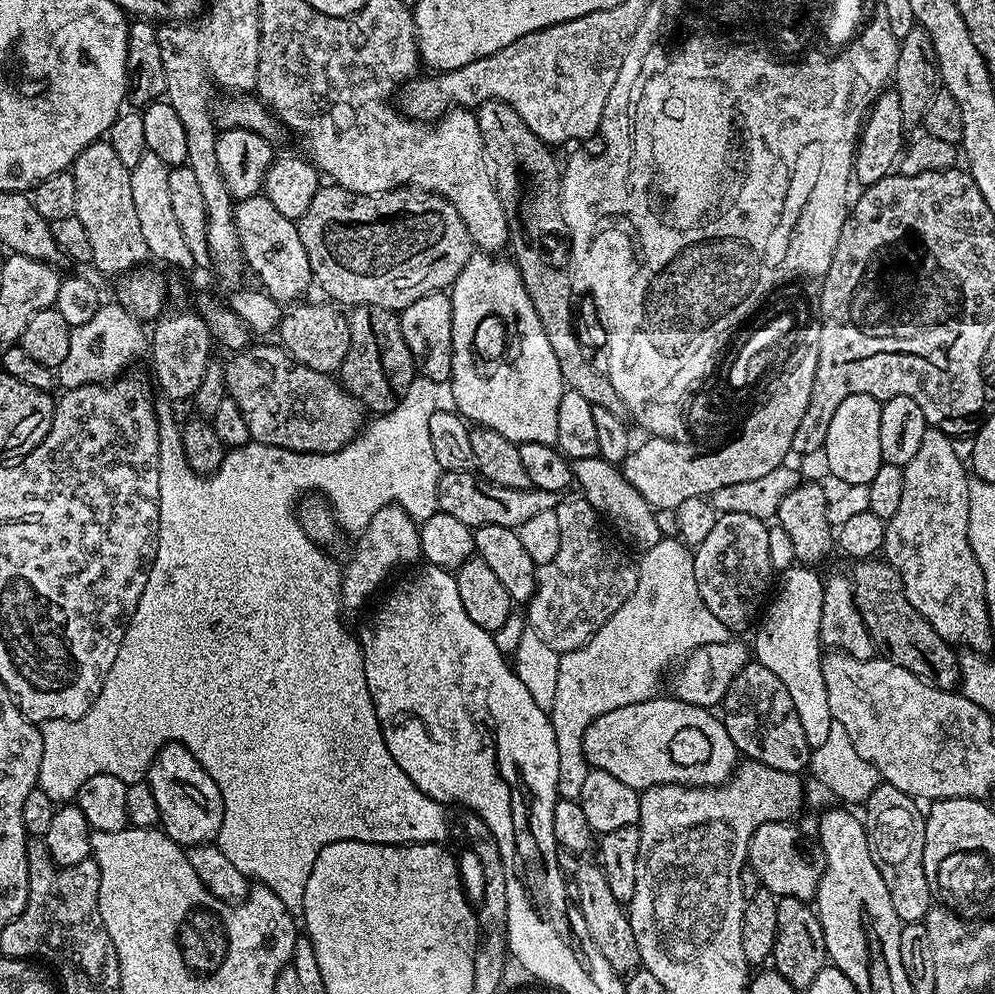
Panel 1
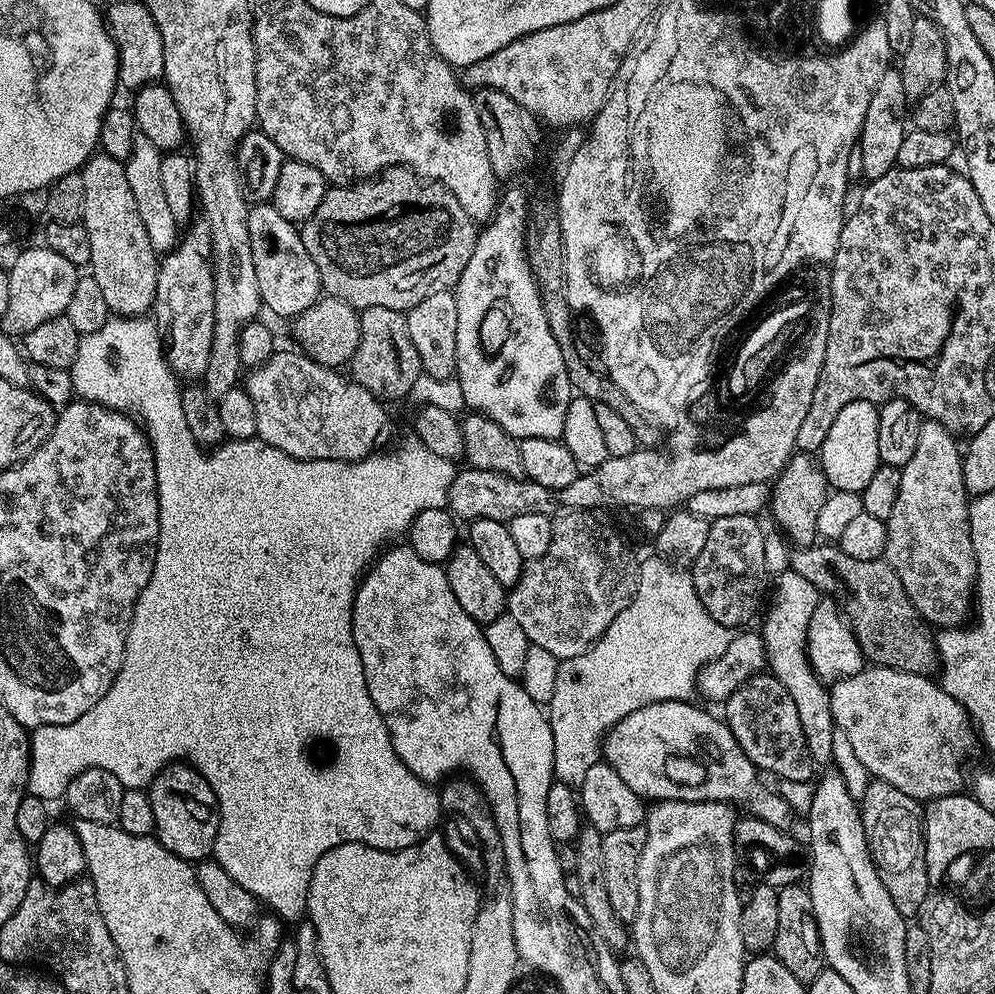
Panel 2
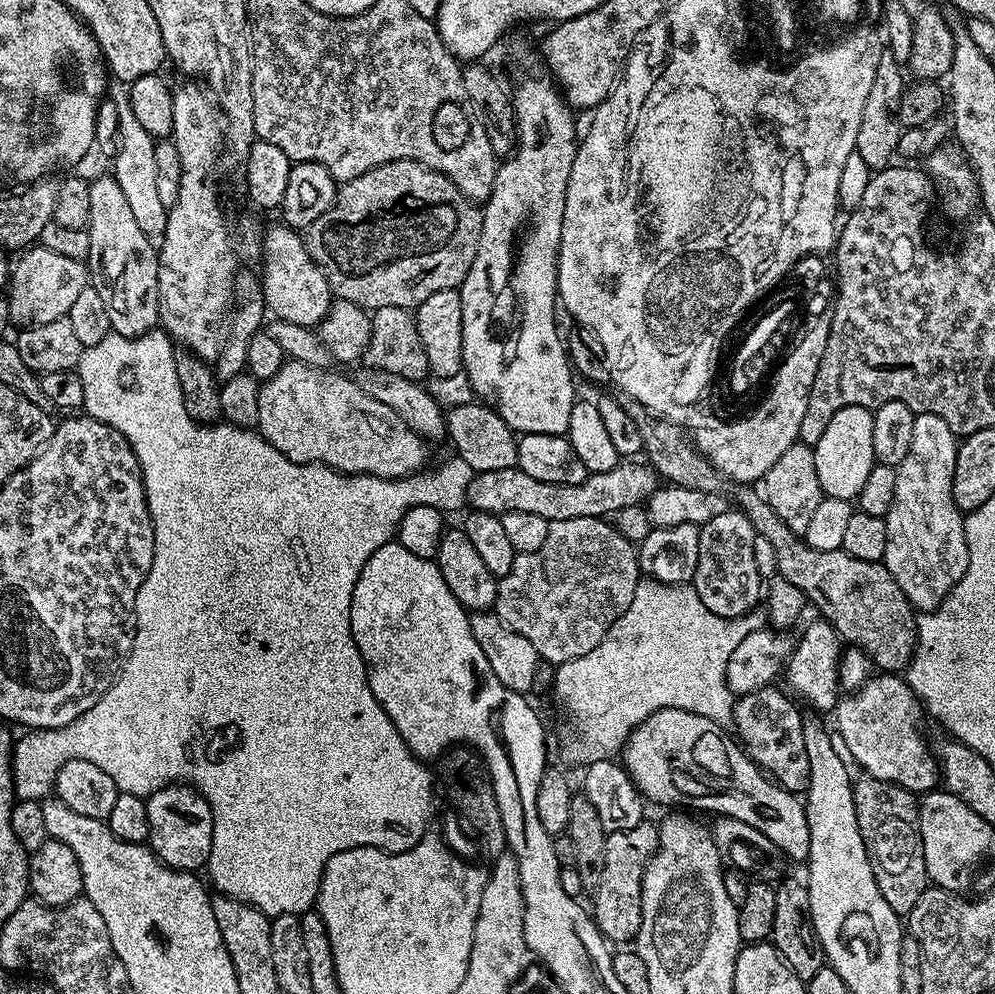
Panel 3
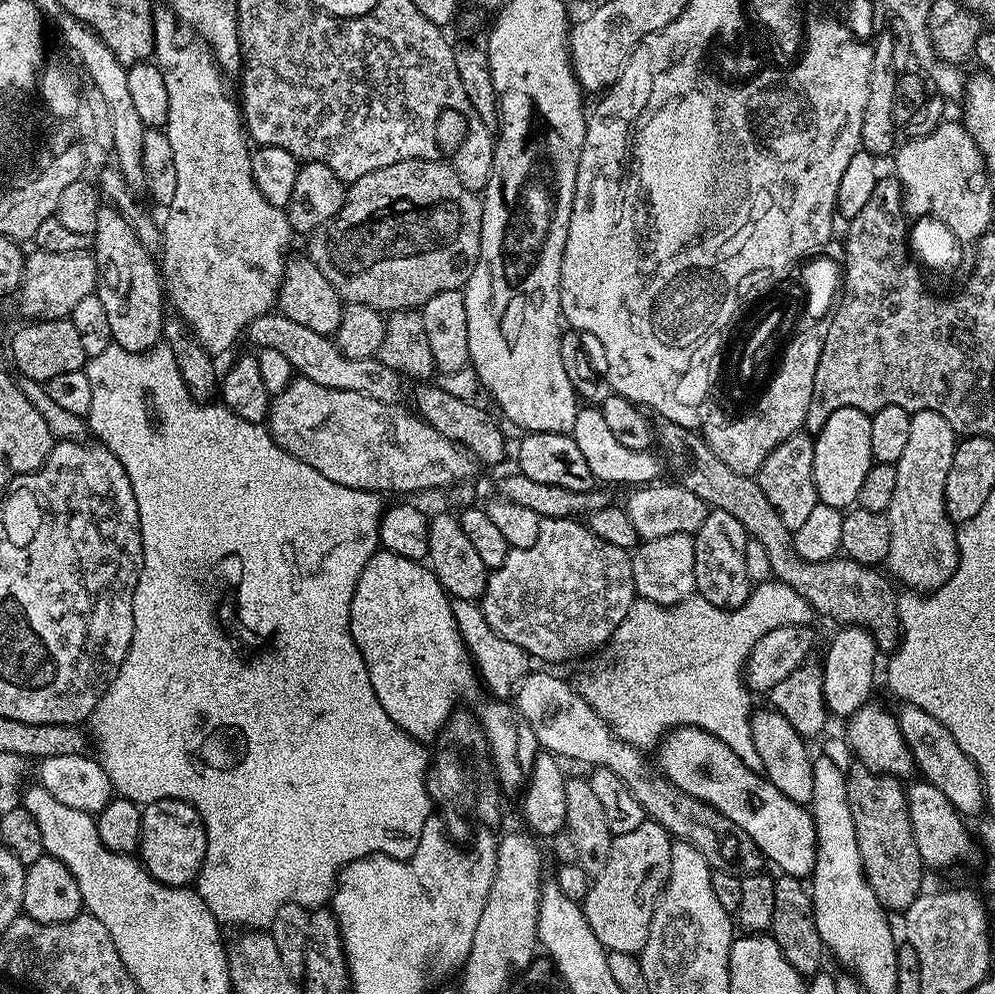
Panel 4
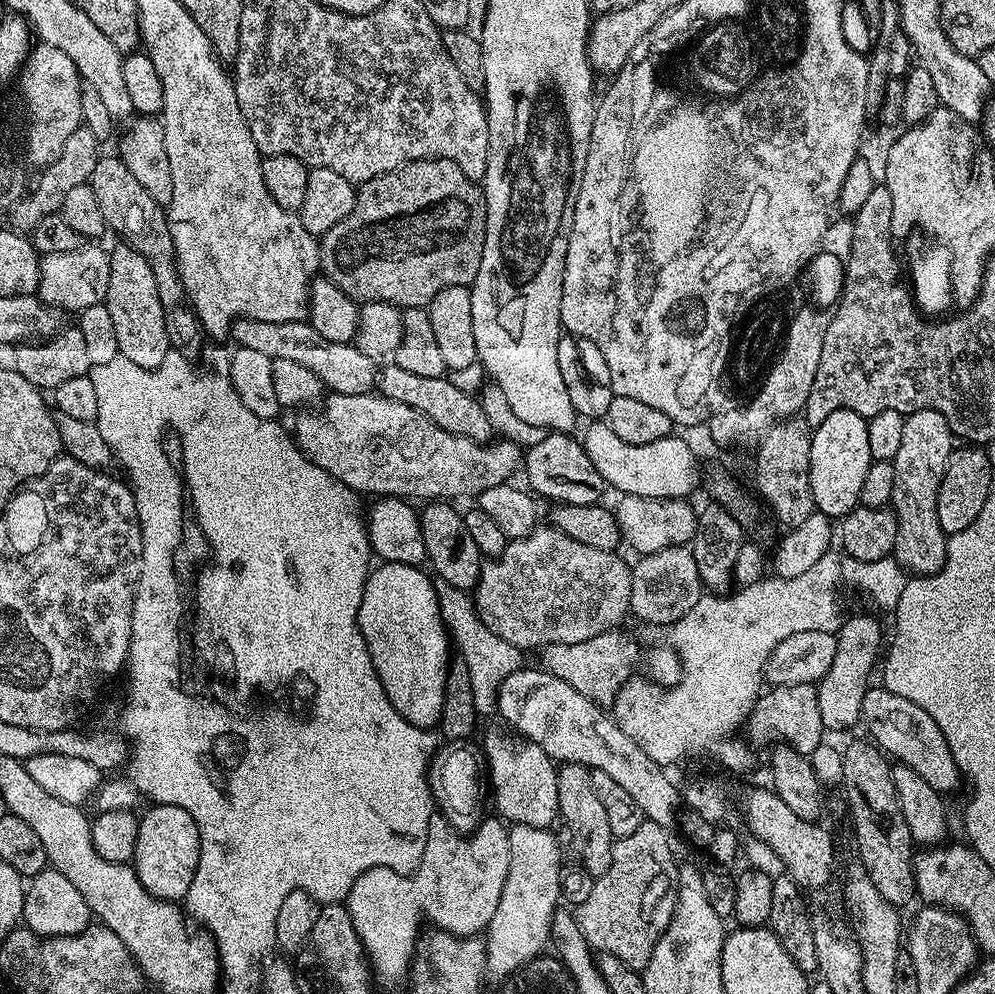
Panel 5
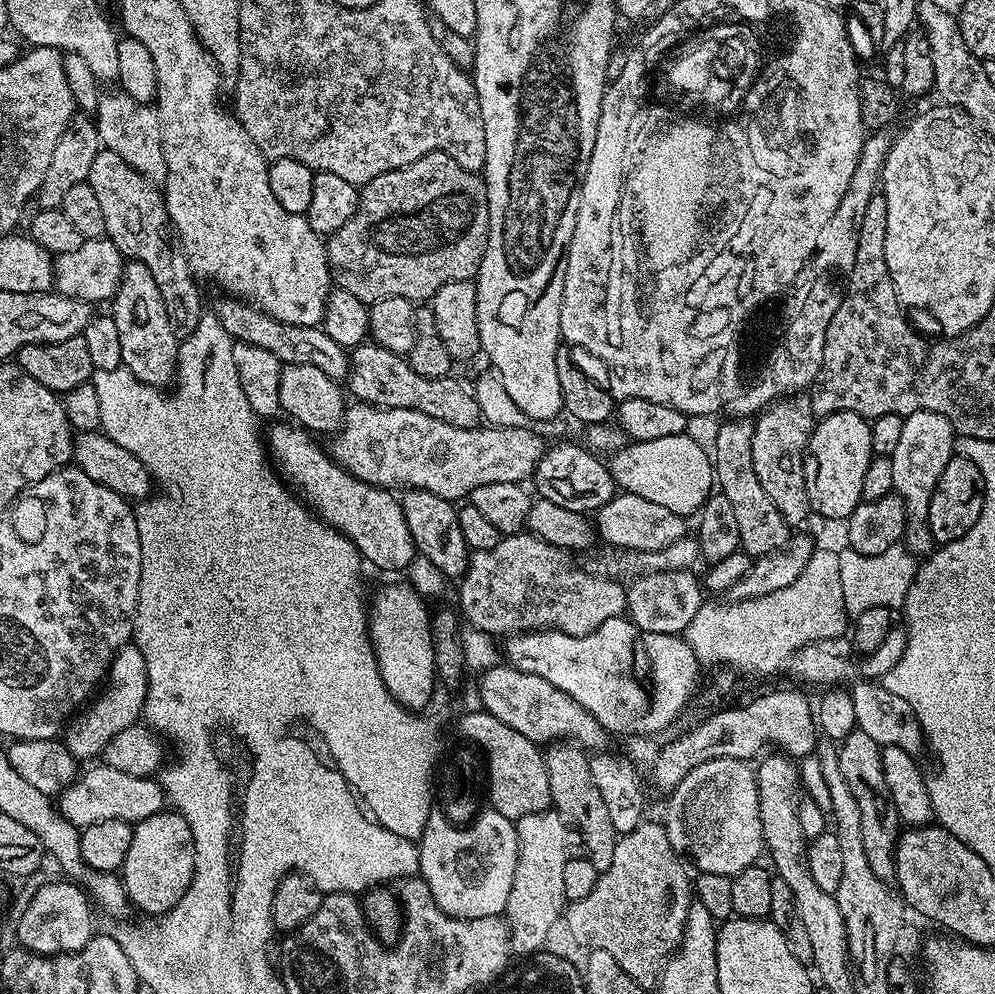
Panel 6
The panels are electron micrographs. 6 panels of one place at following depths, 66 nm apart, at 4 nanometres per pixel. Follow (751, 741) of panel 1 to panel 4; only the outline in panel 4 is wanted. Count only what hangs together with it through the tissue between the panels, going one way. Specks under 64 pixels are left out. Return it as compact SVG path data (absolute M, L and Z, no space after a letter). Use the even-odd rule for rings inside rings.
M771 706L757 707L752 715L752 733L754 734L754 750L758 750L758 758L762 758L762 772L770 783L778 786L790 802L811 805L814 797L813 753L808 753L805 737L794 730L794 726L782 713Z

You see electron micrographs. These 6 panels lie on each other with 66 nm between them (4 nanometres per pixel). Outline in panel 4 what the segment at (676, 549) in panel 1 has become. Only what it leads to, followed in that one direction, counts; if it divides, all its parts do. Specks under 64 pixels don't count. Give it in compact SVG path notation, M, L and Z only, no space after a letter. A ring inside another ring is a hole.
M775 578L767 580L765 584L755 585L746 602L737 608L719 608L698 594L669 608L637 598L607 645L606 653L612 664L590 669L578 683L578 691L617 738L635 748L655 749L674 728L701 728L726 742L726 746L730 746L730 750L734 750L734 754L738 754L738 758L750 770L760 772L762 758L758 758L758 750L754 750L752 733L753 697L744 673L748 655L756 643L772 630L784 628L788 624L811 625L812 620L814 613L806 598L802 598L798 590Z

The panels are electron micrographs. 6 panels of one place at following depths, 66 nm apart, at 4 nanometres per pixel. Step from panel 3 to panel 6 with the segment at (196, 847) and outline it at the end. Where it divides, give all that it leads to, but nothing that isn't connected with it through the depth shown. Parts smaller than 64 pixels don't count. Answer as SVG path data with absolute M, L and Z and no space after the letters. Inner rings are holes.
M165 810L142 818L134 825L130 850L122 869L124 889L133 909L141 908L152 918L163 916L182 902L182 894L190 890L190 882L195 876L196 843L184 816L175 810Z

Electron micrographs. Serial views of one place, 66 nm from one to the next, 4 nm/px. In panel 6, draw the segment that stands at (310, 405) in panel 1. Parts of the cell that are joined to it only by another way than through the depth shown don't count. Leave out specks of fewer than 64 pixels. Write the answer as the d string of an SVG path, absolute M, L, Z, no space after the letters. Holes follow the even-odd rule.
M359 402L353 405L353 408L352 405L345 407L343 425L331 437L330 455L354 478L379 488L430 490L430 494L438 494L438 498L460 502L471 497L478 486L490 486L490 482L519 484L527 481L527 476L529 479L535 473L546 451L545 437L534 434L528 428L459 428L450 426L450 422L438 422L438 418L430 418L430 414L422 414L418 410L381 408Z

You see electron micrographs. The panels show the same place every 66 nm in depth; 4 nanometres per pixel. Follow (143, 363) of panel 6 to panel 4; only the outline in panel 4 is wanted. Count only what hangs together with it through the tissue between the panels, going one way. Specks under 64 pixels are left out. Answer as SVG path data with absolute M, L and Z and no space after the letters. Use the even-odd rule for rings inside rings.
M111 206L101 207L98 214L98 226L94 237L94 255L96 258L96 290L94 295L106 306L106 319L110 322L112 342L122 346L122 350L131 352L149 352L161 343L166 319L166 293L162 283L162 273L157 261L152 261L153 253L134 234L132 224L123 214Z

